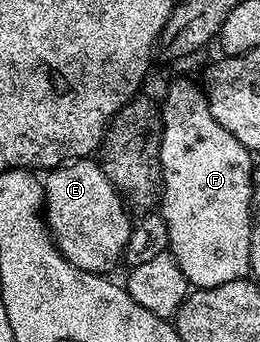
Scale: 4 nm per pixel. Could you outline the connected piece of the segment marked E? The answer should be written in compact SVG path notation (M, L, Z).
M92 157L74 158L52 167L46 174L45 224L59 253L80 270L102 276L113 272L109 270L122 261L135 222L129 219L126 203L102 172L100 161Z

